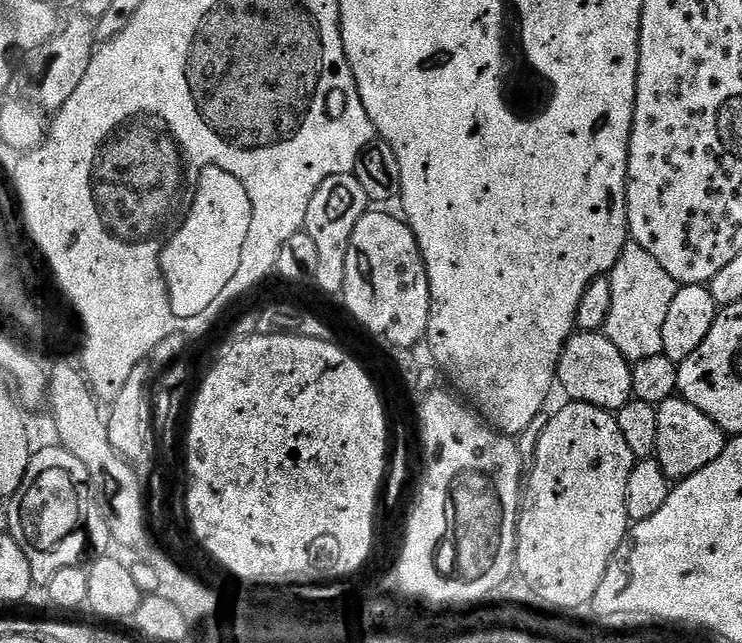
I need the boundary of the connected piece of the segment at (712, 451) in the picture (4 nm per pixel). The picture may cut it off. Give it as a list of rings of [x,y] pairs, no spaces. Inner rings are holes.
[[[671,396],[666,402],[656,405],[658,414],[658,446],[655,459],[662,466],[662,470],[672,478],[683,478],[702,470],[718,454],[722,454],[726,443],[726,434],[711,420],[698,406],[686,402],[683,396]]]

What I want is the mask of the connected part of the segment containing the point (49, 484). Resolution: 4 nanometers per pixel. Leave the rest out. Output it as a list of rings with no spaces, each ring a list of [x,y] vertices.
[[[59,446],[33,451],[26,478],[10,500],[7,535],[22,546],[36,586],[47,586],[58,570],[83,565],[89,558],[107,553],[114,544],[110,516],[90,482],[90,470]]]

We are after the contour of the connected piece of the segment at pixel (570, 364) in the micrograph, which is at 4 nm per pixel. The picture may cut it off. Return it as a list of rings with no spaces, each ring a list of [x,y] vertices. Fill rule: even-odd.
[[[577,331],[569,336],[560,355],[556,375],[559,387],[564,387],[568,395],[567,399],[578,404],[598,406],[615,414],[633,399],[632,364],[603,331]]]

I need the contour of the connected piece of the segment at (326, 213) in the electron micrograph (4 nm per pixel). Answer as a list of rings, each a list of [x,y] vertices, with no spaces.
[[[334,174],[334,178],[326,178],[326,182],[314,190],[314,198],[310,198],[302,230],[310,234],[318,249],[319,279],[323,288],[336,291],[341,281],[346,281],[346,254],[350,250],[350,234],[354,234],[358,218],[362,218],[369,208],[366,190],[362,190],[362,182],[358,182],[354,174]]]

